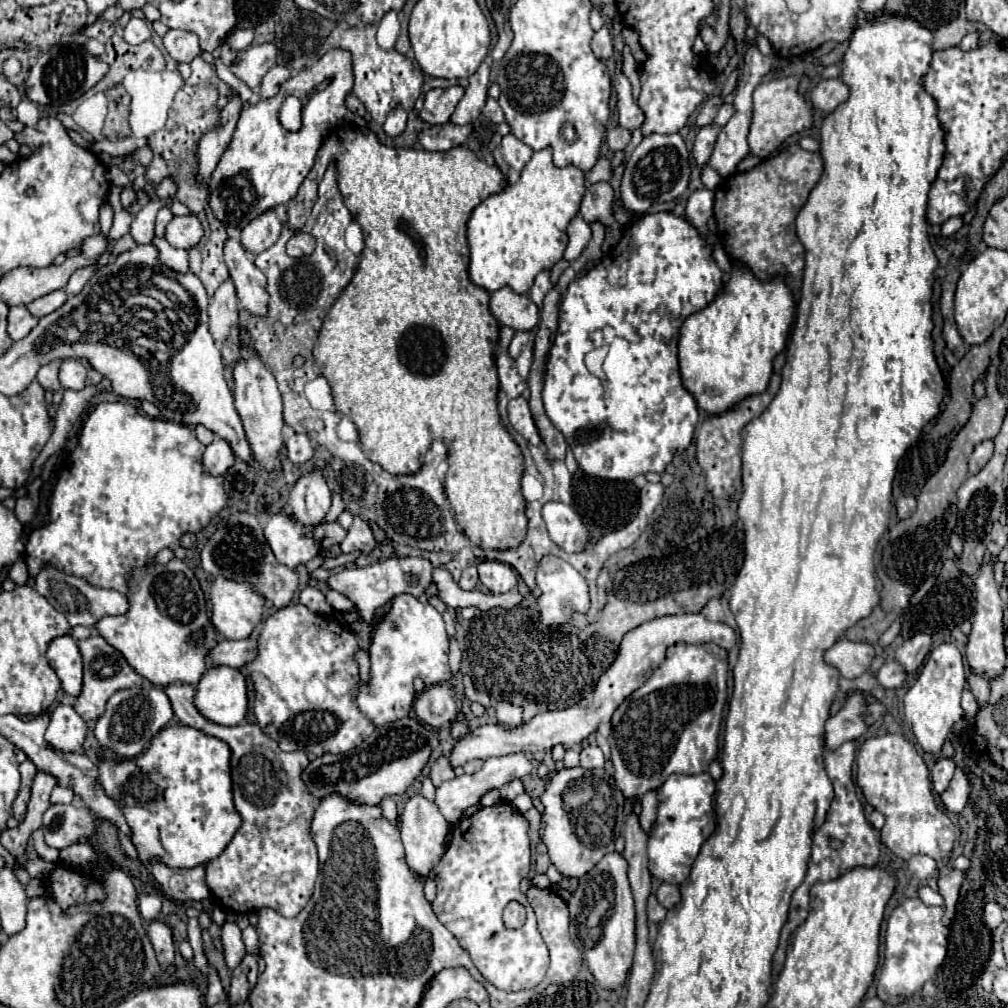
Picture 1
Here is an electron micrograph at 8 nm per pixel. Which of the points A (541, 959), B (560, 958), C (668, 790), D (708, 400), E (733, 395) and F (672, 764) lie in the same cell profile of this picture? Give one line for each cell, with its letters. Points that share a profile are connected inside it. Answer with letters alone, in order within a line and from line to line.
A
B
C
D E
F

